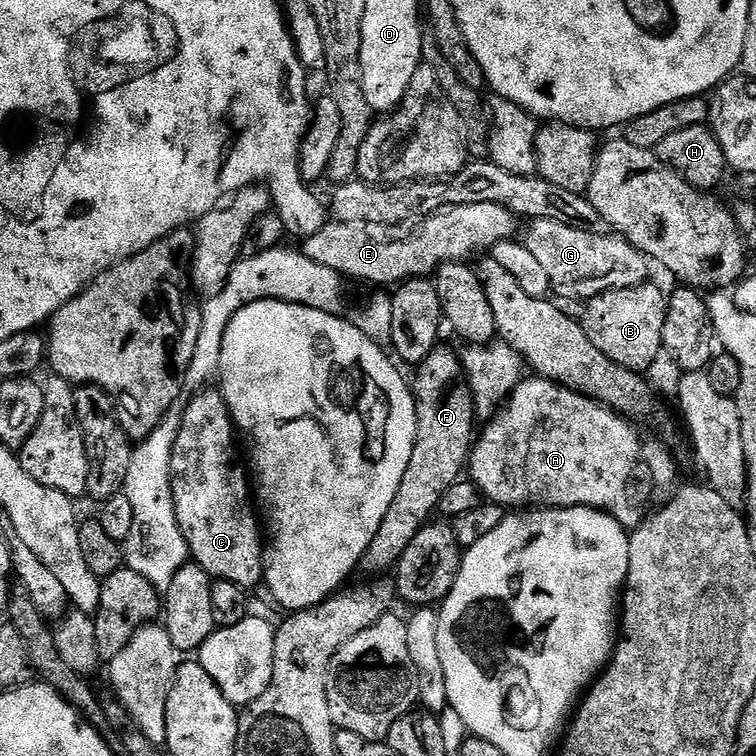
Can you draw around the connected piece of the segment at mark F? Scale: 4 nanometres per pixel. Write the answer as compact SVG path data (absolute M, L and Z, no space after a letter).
M438 346L433 352L426 354L424 361L415 369L416 381L413 379L410 384L416 398L416 417L418 418L414 454L410 458L410 466L406 466L402 486L398 486L398 494L394 502L390 502L390 510L386 510L386 518L382 518L382 526L378 526L378 534L374 534L370 546L364 551L364 557L360 559L358 568L361 573L365 572L365 577L380 578L395 569L402 554L406 554L406 546L414 542L414 534L418 534L420 529L437 515L442 494L446 494L452 486L460 482L469 467L474 437L478 432L476 403L468 385L468 378L464 375L463 359L454 349L444 347Z

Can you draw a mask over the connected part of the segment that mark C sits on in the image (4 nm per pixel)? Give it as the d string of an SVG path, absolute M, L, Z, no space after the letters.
M213 390L213 392L200 392L192 400L192 405L189 406L185 412L182 412L182 419L180 421L180 430L178 438L172 447L172 497L174 498L174 510L178 518L178 526L182 530L182 534L188 543L188 550L191 559L199 564L202 570L206 570L208 575L216 580L229 580L238 586L247 588L249 590L255 589L254 586L263 581L264 578L264 553L266 551L265 541L260 541L260 528L262 529L262 520L258 515L257 509L254 507L254 492L250 487L250 476L244 468L240 465L240 460L236 457L236 440L238 441L238 429L232 423L232 415L228 409L228 404L224 400L223 392Z

